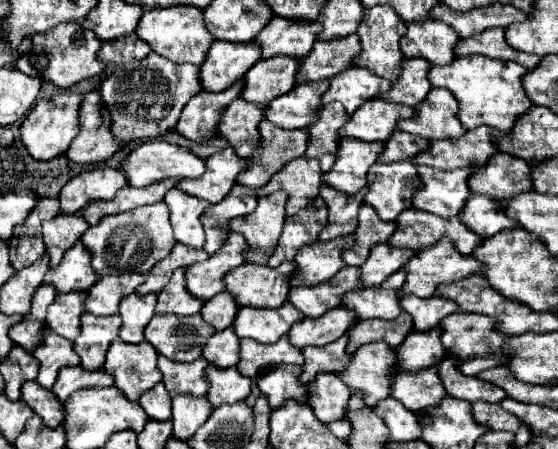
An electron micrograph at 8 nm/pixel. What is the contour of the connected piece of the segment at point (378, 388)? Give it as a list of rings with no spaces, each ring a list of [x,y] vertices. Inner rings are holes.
[[[380,341],[378,345],[364,345],[362,349],[358,349],[348,367],[340,371],[340,377],[352,391],[364,391],[364,401],[374,407],[378,405],[378,401],[390,395],[390,377],[394,377],[394,369],[390,369],[390,365],[394,365],[394,347],[388,347],[384,341]]]

